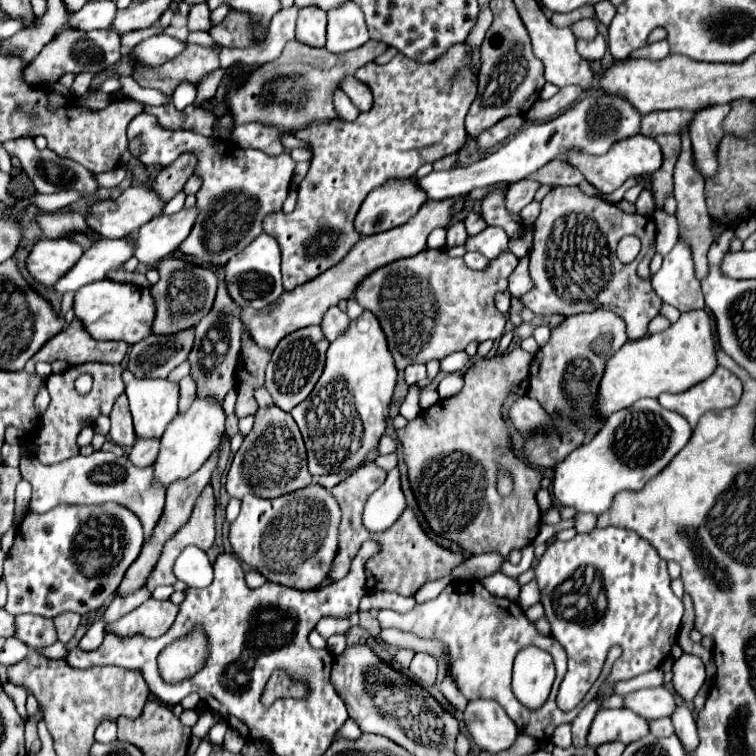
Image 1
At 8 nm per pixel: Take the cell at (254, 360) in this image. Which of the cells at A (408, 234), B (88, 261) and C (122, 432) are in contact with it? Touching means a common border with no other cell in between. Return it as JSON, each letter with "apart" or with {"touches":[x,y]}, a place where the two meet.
{"A":{"touches":[255,342]},"B":"apart","C":"apart"}

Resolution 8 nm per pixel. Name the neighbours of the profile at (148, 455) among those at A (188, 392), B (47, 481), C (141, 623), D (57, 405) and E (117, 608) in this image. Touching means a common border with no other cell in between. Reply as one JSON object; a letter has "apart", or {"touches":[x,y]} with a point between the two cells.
{"A":"apart","B":{"touches":[135,465]},"C":"apart","D":"apart","E":"apart"}

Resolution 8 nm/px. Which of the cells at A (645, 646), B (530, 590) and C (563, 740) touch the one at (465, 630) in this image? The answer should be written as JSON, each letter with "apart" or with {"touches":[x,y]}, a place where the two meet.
{"A":{"touches":[563,677]},"B":{"touches":[520,605]},"C":{"touches":[556,726]}}

